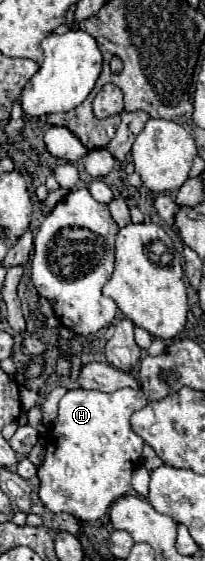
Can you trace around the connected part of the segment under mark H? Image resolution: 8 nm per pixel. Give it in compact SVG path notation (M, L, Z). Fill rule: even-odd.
M122 388L112 394L96 390L68 390L58 404L58 418L50 428L52 446L38 468L40 500L52 512L66 512L82 522L102 518L110 504L132 490L130 476L140 460L144 440L130 428L130 416L148 404L142 390Z

